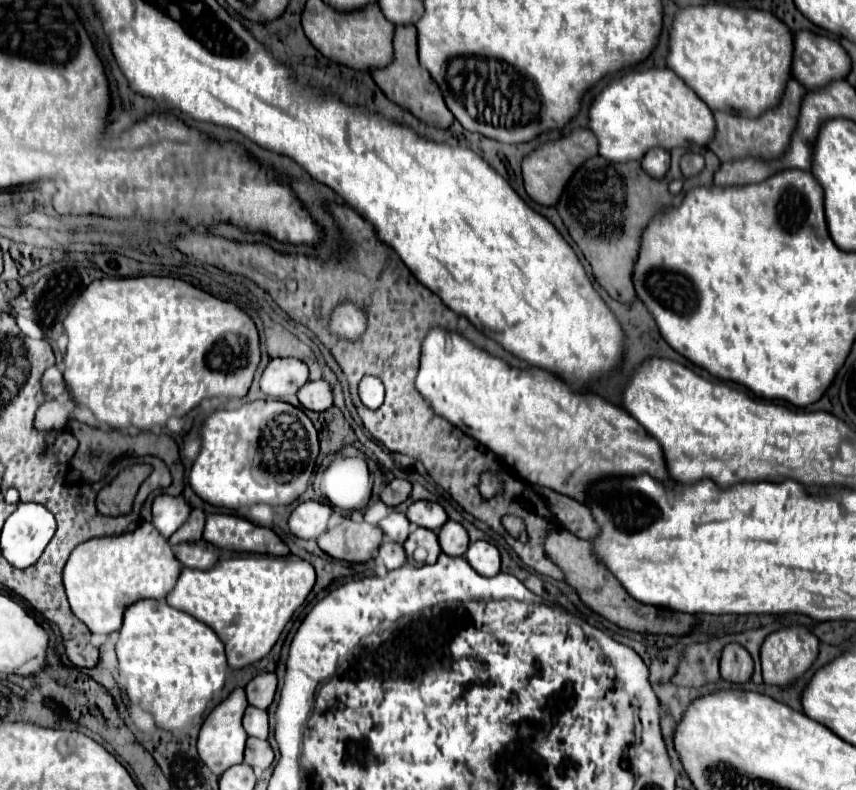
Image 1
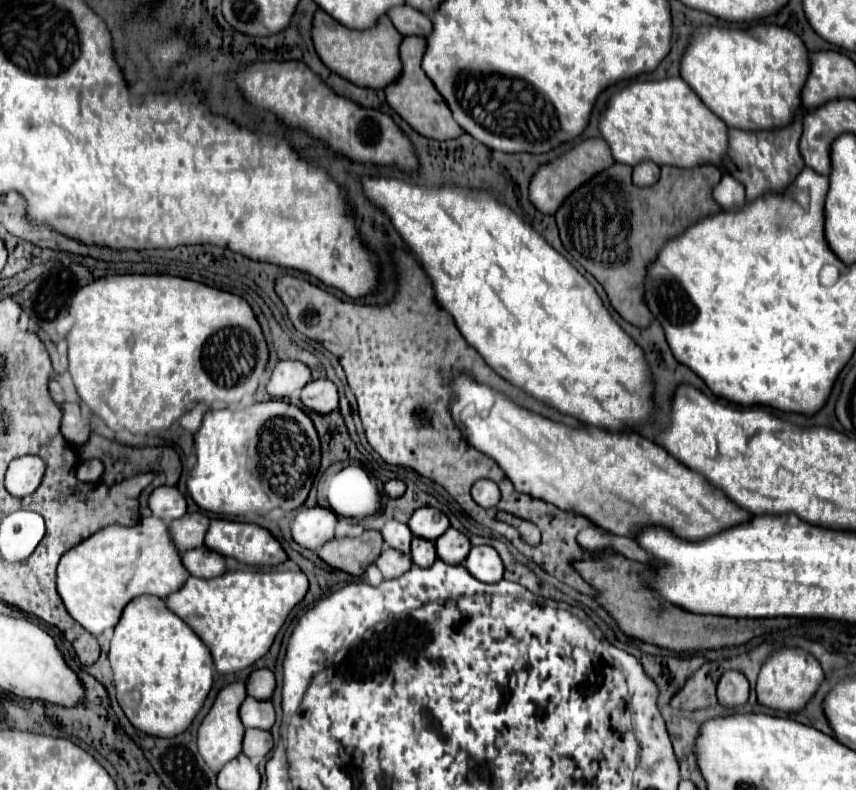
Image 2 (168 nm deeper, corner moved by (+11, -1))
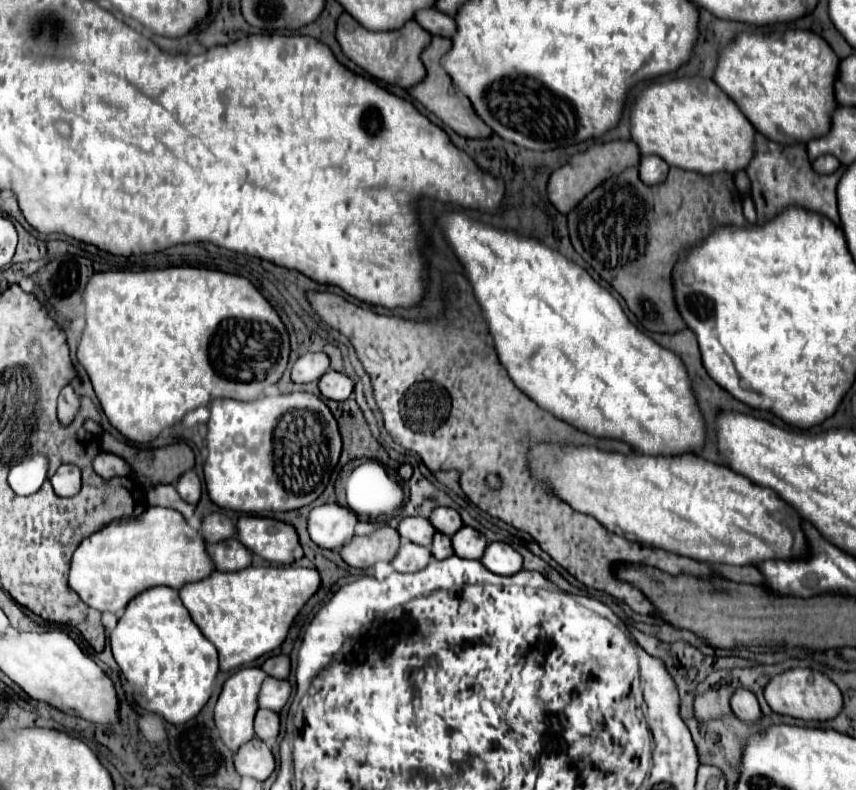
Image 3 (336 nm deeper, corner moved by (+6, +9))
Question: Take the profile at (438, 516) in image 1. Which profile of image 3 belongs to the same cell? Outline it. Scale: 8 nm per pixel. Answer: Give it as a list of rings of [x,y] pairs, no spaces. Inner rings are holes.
[[[434,507],[430,513],[430,523],[436,527],[436,531],[442,531],[446,535],[454,535],[454,531],[458,531],[462,527],[462,519],[458,515],[458,511],[450,509],[450,507]]]

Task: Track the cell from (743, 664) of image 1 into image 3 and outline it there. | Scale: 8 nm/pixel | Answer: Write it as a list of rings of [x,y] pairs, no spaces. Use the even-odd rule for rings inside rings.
[[[736,689],[730,699],[730,707],[746,723],[760,719],[760,715],[762,715],[758,701],[756,701],[756,695],[748,689]]]

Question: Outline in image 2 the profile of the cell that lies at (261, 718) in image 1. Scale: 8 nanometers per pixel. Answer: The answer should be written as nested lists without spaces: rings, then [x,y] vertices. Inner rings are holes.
[[[247,697],[241,705],[241,721],[245,727],[259,727],[269,731],[275,723],[275,709],[271,701],[257,701]]]

